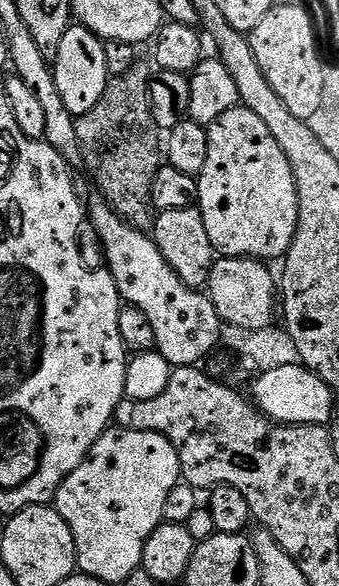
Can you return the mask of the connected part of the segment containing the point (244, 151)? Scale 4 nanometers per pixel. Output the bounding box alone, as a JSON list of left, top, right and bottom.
[196,107,298,262]

